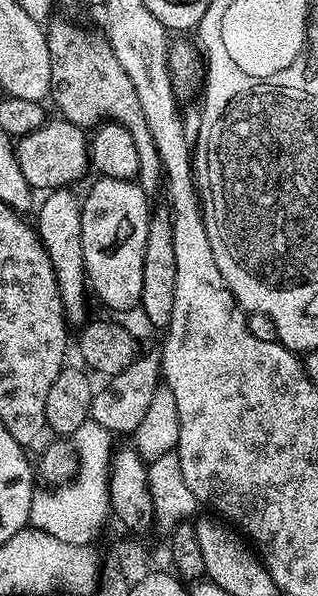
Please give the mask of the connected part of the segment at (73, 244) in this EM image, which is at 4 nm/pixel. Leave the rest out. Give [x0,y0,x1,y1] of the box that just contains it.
[36,189,88,325]

